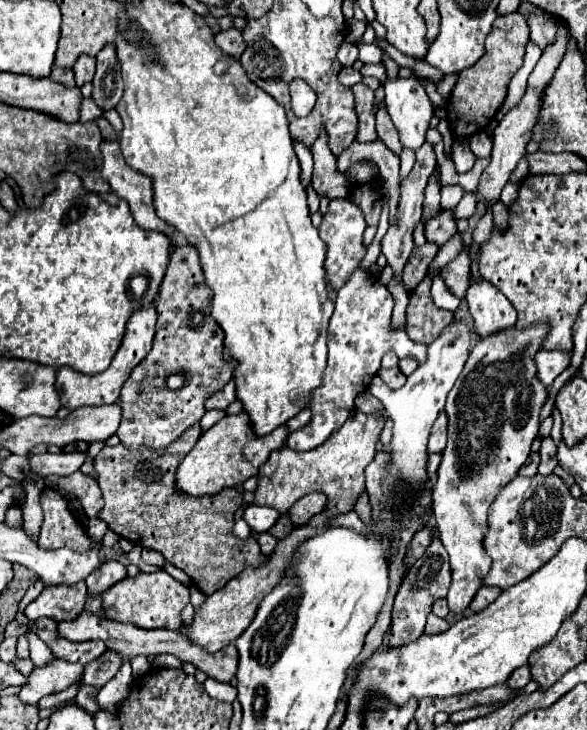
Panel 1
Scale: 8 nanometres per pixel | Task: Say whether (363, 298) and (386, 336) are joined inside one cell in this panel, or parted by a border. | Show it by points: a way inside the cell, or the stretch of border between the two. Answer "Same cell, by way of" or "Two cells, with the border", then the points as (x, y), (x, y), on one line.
Same cell, by way of (367, 324)

